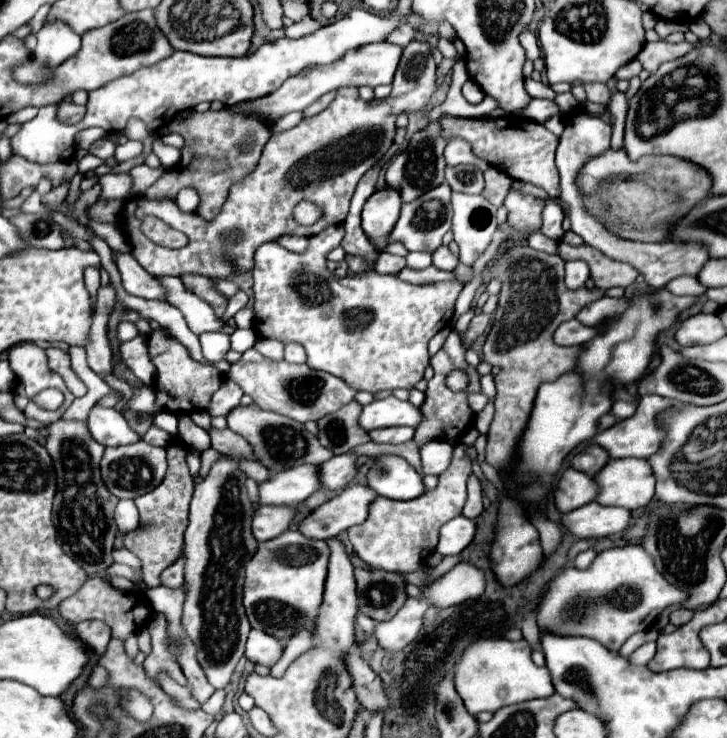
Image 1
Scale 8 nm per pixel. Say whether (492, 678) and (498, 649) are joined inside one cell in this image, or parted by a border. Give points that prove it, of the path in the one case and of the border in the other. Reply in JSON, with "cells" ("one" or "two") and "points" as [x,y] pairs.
{"cells":"one","points":[[499,664]]}

